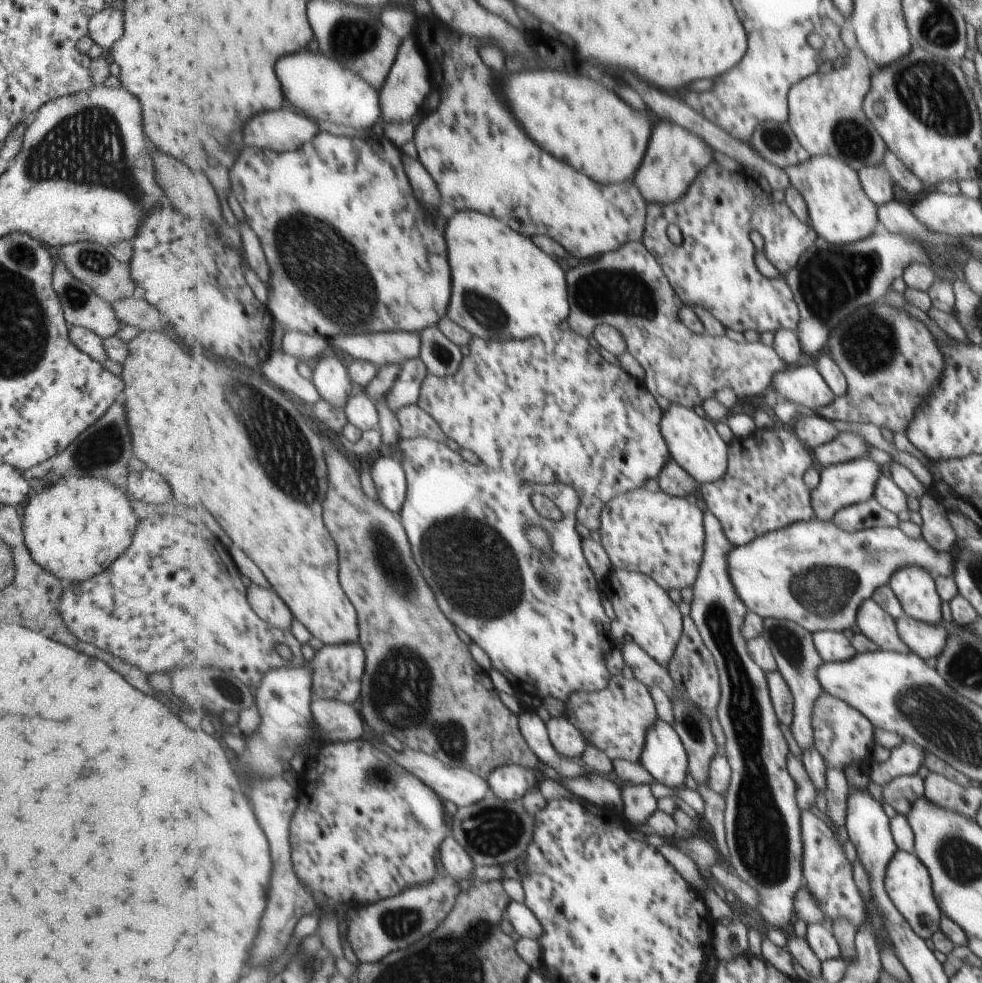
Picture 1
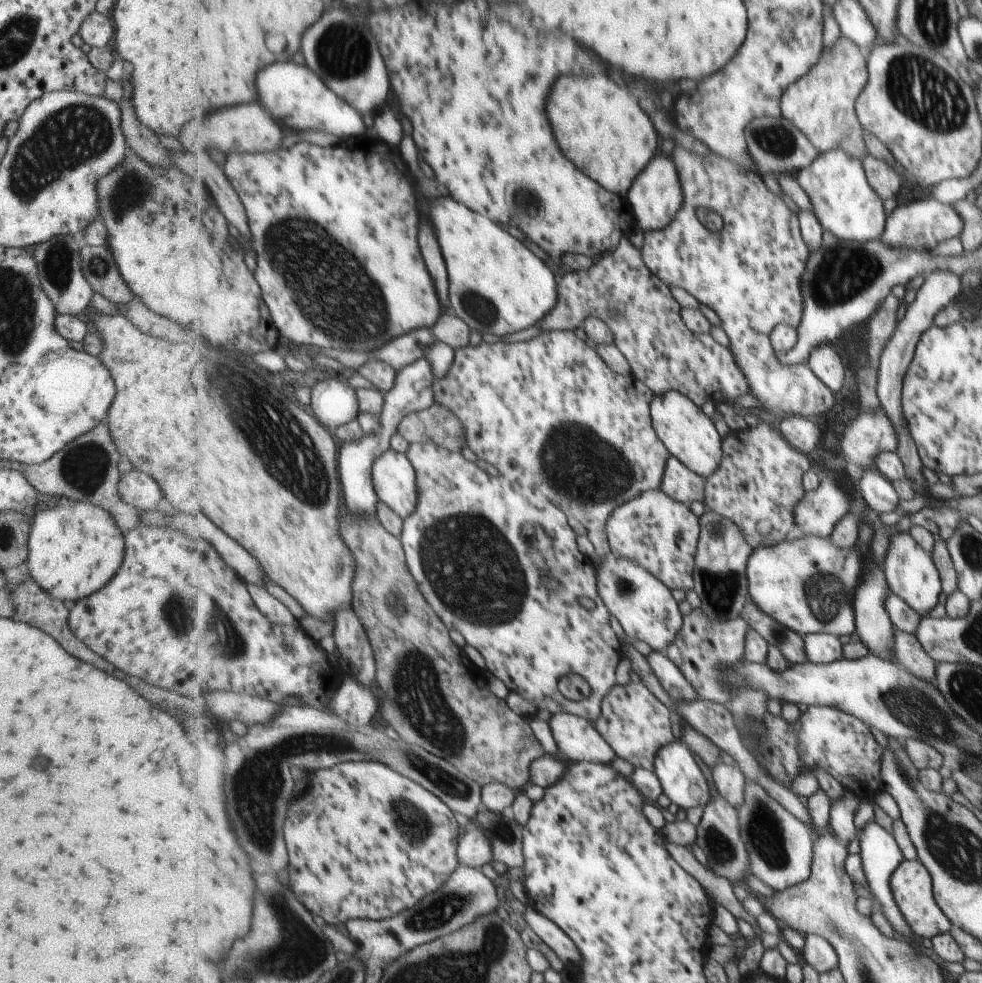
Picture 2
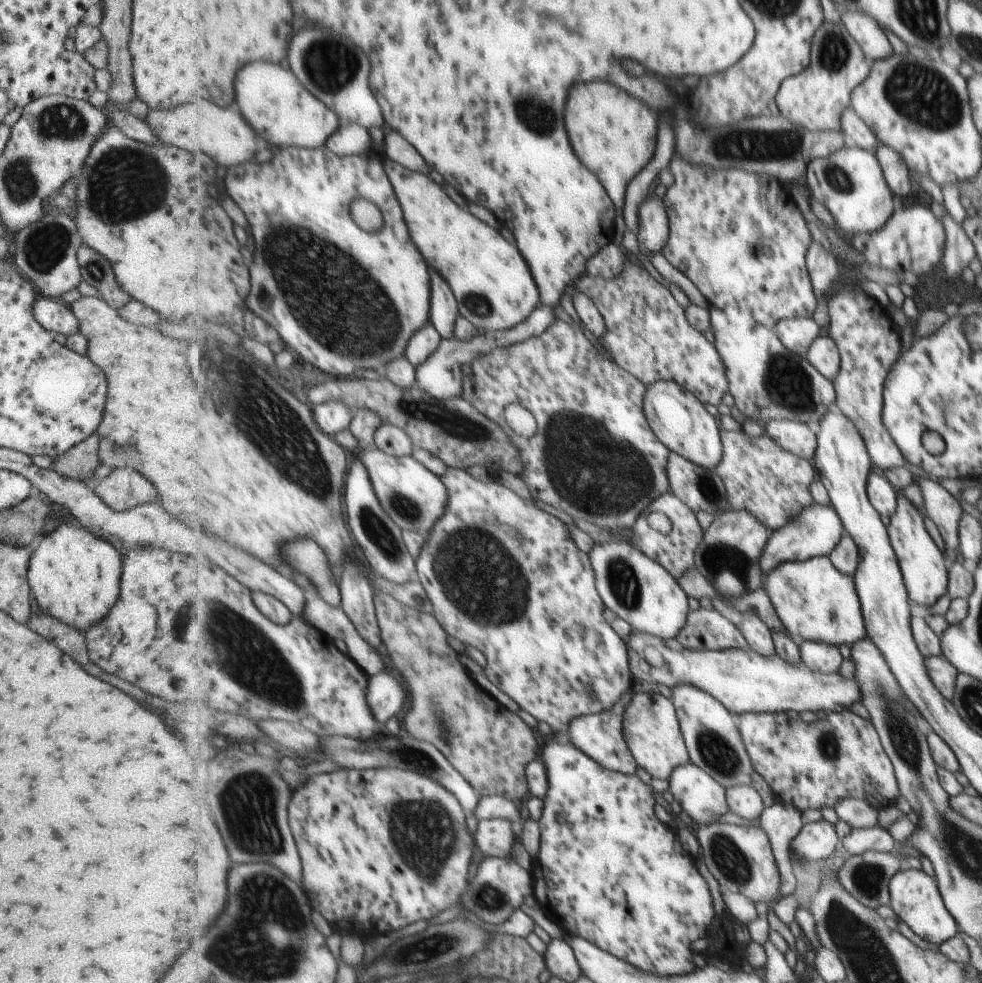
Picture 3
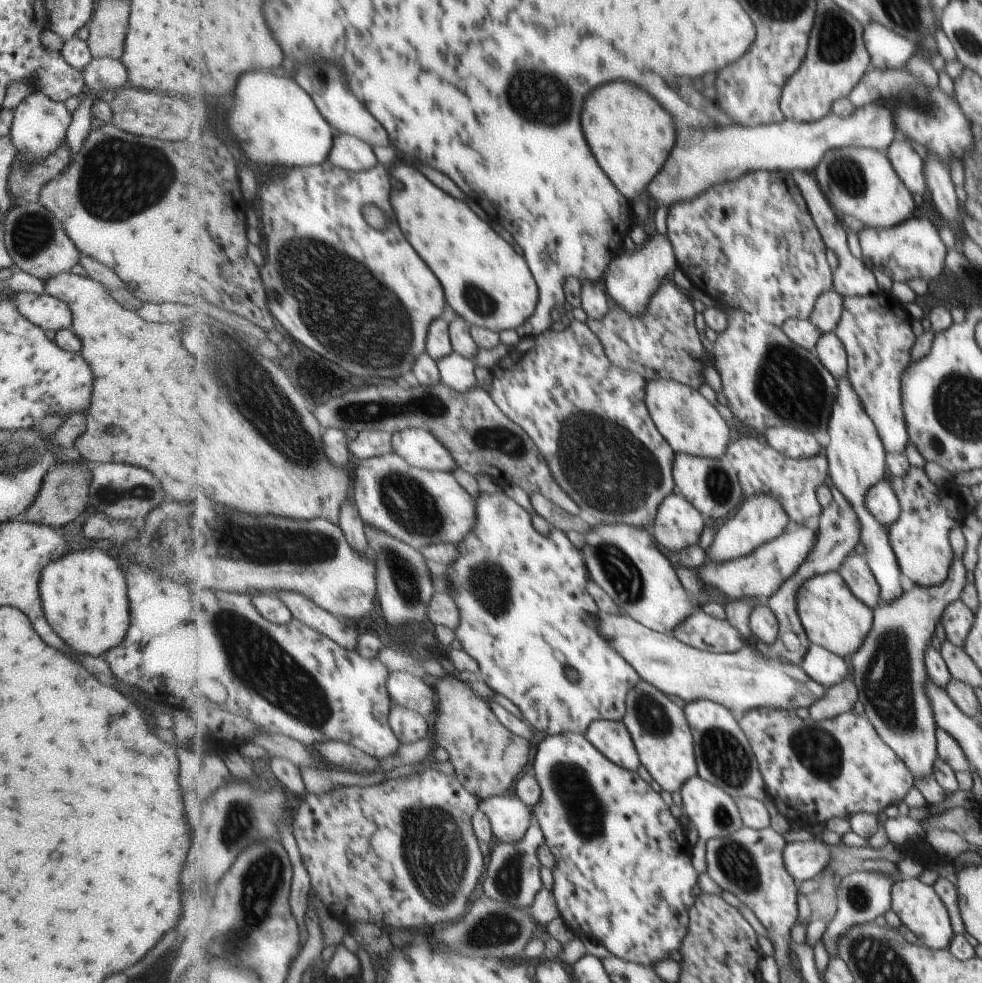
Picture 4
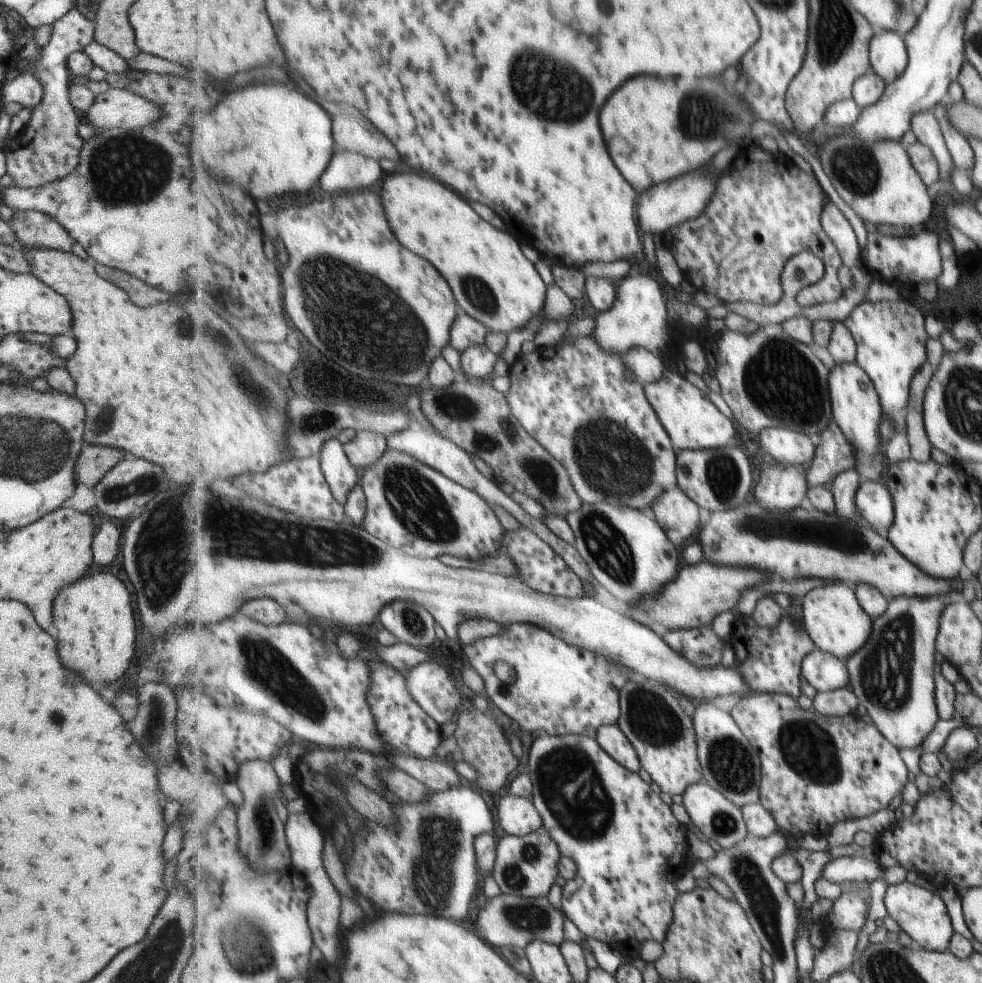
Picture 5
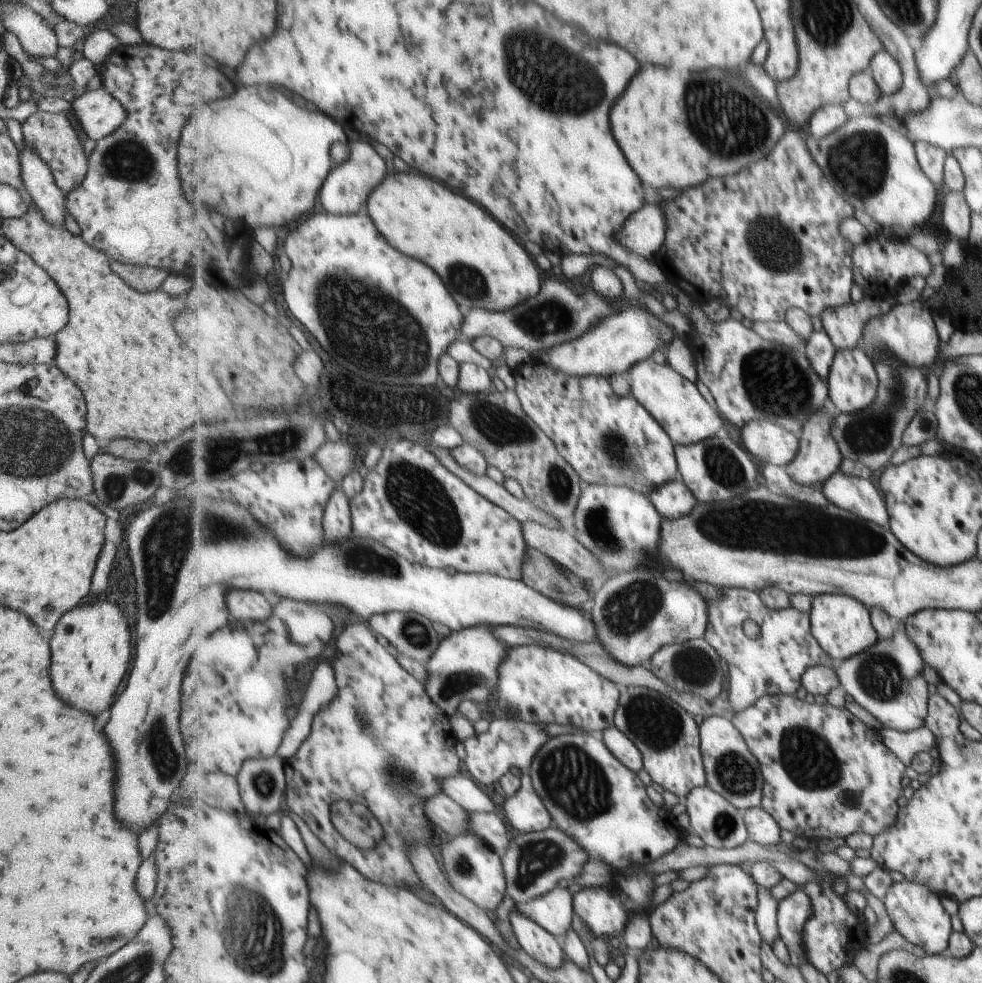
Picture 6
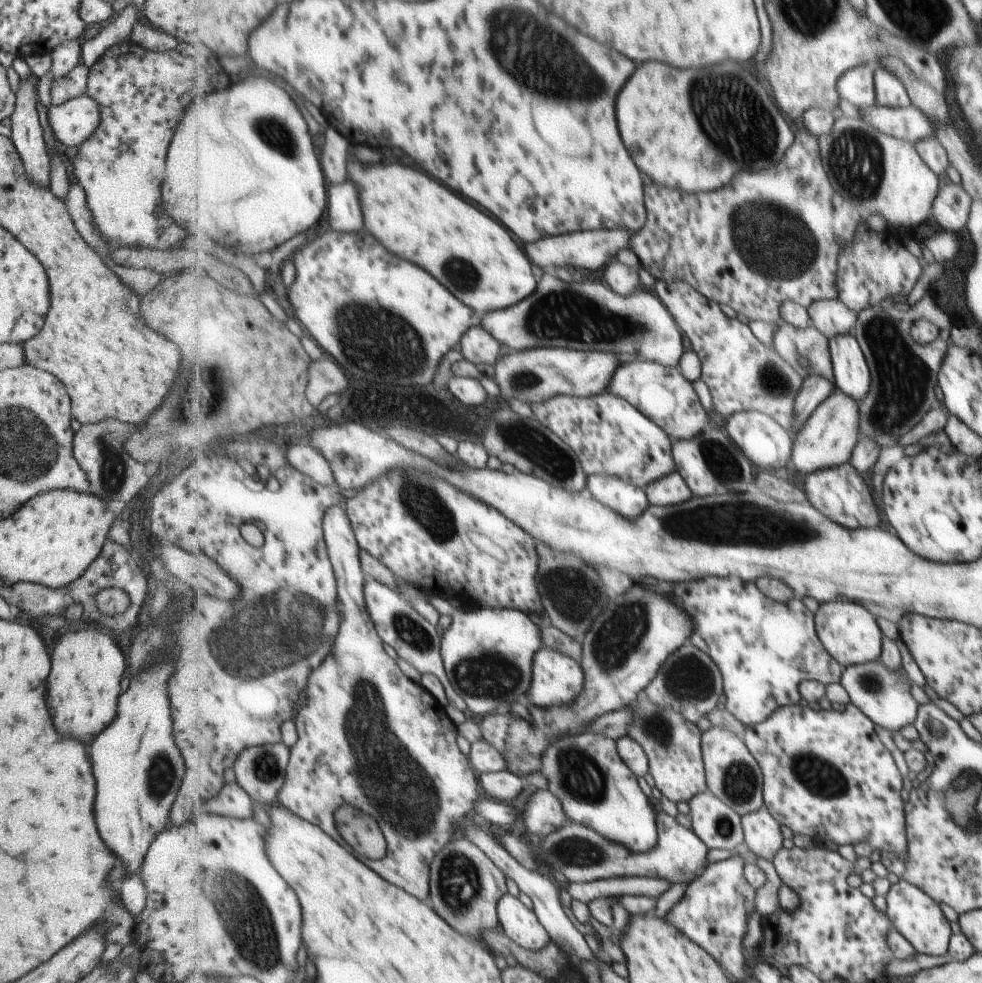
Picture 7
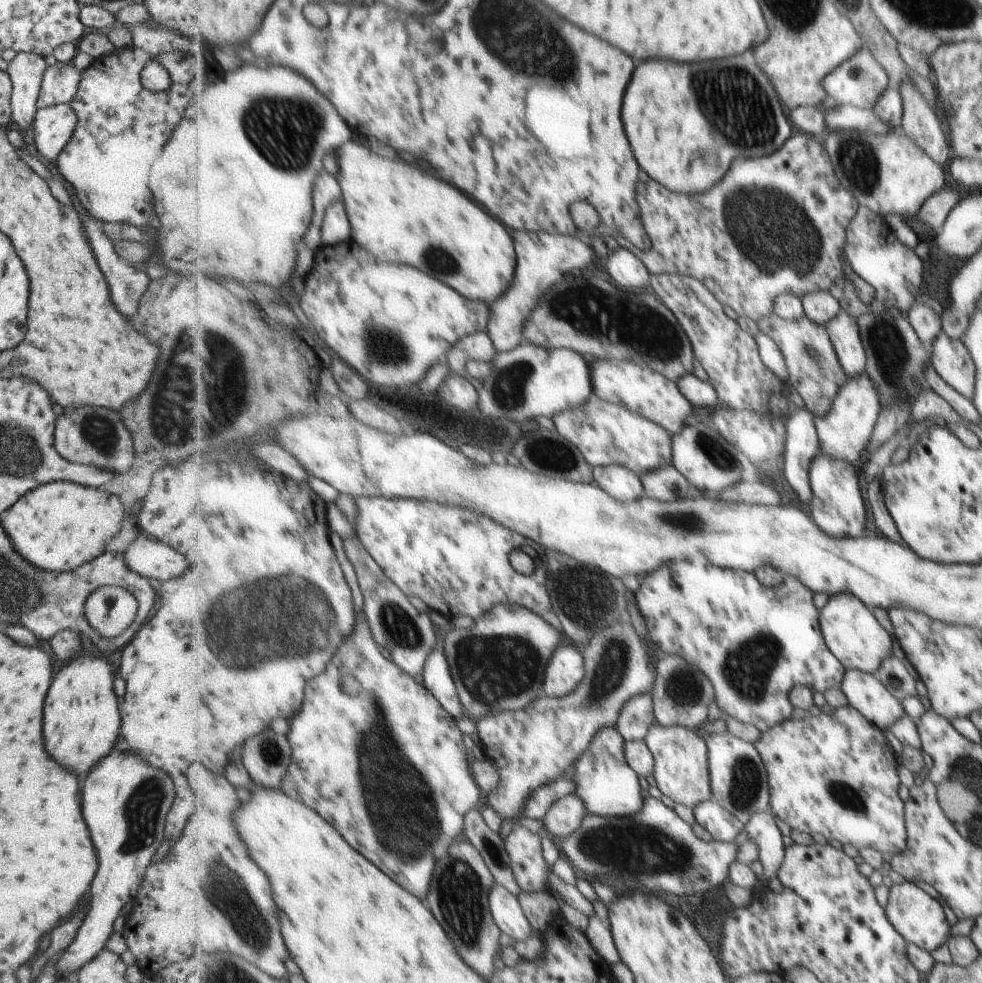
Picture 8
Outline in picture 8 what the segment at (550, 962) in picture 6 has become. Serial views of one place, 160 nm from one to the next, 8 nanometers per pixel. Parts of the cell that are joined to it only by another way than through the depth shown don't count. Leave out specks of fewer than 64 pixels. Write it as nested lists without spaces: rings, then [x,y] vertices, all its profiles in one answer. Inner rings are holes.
[[[495,882],[491,887],[489,900],[492,915],[502,932],[516,942],[527,940],[535,934],[520,900],[505,886]]]

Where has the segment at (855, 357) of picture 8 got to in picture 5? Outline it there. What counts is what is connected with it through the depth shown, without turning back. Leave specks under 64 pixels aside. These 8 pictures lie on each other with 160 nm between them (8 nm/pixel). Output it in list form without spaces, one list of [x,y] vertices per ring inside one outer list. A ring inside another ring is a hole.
[[[855,360],[853,362],[836,363],[831,369],[829,384],[834,418],[854,446],[857,459],[855,469],[859,473],[860,480],[878,480],[885,454],[883,444],[881,444],[881,434],[879,434],[879,422],[881,421],[879,395],[876,393],[872,379],[865,374],[865,371]]]

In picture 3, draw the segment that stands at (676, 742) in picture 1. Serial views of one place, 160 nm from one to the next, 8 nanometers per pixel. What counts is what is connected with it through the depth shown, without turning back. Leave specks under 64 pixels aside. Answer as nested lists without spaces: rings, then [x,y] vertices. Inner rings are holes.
[[[696,763],[673,770],[669,791],[698,825],[709,825],[729,812],[726,788]]]

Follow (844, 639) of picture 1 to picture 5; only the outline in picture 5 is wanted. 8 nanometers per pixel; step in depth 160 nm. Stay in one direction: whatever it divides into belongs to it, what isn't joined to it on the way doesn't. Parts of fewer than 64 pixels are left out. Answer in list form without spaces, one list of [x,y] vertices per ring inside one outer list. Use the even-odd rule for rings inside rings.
[[[820,648],[804,658],[802,674],[818,692],[847,688],[850,674],[844,660]]]

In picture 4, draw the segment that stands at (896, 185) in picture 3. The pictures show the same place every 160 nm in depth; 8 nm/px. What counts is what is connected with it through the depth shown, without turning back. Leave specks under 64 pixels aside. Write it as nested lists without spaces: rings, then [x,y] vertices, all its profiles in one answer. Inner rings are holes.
[[[897,138],[885,149],[893,170],[899,175],[901,182],[912,191],[913,198],[921,201],[926,190],[922,170],[924,162],[905,139]]]

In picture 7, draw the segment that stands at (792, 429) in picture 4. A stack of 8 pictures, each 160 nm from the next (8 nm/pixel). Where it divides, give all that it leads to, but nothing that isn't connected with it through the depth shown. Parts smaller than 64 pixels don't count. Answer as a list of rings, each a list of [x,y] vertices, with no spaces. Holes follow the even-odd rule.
[[[739,411],[728,418],[725,428],[729,436],[755,466],[775,473],[781,468],[785,468],[792,460],[793,434],[768,414],[761,411]]]

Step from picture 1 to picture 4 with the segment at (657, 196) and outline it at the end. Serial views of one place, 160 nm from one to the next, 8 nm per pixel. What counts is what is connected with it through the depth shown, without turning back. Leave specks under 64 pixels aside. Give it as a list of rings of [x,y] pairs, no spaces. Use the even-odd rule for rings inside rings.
[[[655,236],[643,250],[632,255],[617,255],[613,258],[611,268],[607,268],[603,280],[607,295],[613,298],[630,315],[645,315],[649,310],[653,295],[661,288],[669,272],[679,268],[676,254],[671,242],[663,236]]]

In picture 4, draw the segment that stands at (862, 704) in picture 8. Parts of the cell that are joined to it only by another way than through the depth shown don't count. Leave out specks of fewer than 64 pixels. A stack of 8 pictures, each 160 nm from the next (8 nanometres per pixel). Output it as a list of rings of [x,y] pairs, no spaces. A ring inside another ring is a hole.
[[[959,556],[953,559],[951,572],[941,585],[934,588],[920,588],[915,585],[895,601],[878,604],[873,609],[873,624],[857,652],[851,656],[854,667],[854,683],[857,685],[858,700],[863,704],[864,717],[875,727],[876,734],[905,763],[914,779],[929,777],[933,774],[936,753],[936,721],[932,706],[925,690],[926,670],[924,654],[927,653],[935,624],[943,616],[949,604],[960,598],[963,592],[965,570]]]

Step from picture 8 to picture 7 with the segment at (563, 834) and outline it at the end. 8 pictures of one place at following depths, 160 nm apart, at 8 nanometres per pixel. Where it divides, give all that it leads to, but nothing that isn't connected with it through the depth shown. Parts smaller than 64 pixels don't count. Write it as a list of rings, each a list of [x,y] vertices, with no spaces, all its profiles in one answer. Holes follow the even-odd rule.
[[[539,789],[534,793],[521,817],[527,830],[541,838],[549,836],[570,822],[561,799],[549,789]]]

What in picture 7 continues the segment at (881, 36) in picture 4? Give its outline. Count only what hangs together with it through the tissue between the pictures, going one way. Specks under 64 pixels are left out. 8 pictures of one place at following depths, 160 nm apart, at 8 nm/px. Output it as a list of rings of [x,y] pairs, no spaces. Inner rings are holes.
[[[874,66],[875,104],[882,107],[905,108],[910,105],[908,94],[901,81],[886,69]]]

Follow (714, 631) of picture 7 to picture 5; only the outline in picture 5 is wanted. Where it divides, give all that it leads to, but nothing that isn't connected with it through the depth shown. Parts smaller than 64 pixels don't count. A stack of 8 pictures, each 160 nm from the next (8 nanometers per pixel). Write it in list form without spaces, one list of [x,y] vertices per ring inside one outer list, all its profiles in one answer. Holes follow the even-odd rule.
[[[784,611],[774,627],[761,626],[752,614],[737,615],[736,620],[730,643],[735,664],[747,676],[748,686],[760,693],[783,693],[799,698],[804,658],[817,650],[804,621],[796,623],[791,611]]]

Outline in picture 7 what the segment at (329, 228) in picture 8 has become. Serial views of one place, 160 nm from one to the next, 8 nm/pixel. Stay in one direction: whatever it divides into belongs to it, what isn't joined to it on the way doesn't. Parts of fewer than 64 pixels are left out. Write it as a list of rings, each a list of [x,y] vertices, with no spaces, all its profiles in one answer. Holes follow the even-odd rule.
[[[350,176],[344,183],[331,185],[328,189],[328,228],[340,233],[365,230],[358,188],[353,182]]]

